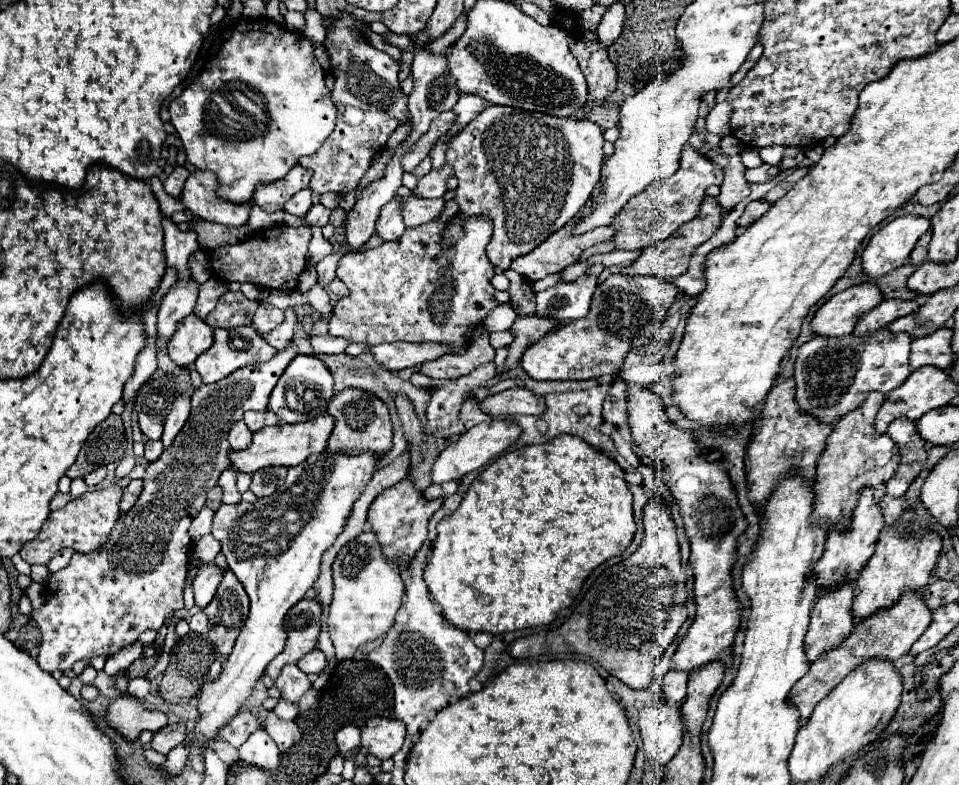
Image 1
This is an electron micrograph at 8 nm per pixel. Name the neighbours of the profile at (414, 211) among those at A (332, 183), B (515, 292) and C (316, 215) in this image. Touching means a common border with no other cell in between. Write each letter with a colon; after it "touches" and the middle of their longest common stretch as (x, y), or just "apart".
A: apart
B: apart
C: apart

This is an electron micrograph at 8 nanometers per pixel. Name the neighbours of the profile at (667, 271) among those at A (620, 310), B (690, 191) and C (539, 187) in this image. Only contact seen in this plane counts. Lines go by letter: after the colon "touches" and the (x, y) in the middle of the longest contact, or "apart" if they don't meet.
A: touches (644, 275)
B: touches (678, 227)
C: apart

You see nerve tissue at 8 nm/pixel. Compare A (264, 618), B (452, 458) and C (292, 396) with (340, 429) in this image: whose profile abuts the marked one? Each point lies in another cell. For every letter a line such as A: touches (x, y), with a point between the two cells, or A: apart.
A: touches (353, 455)
B: apart
C: touches (328, 404)

